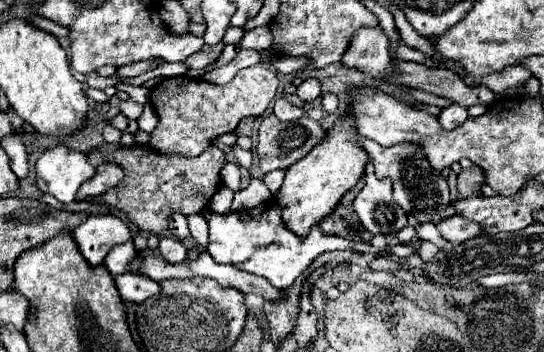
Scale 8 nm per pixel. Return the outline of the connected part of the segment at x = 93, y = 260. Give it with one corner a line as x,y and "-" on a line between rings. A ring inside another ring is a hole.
98,215
88,217
82,225
78,225
72,231
72,237
88,265
98,267
114,245
126,243
130,239
130,229
118,217

